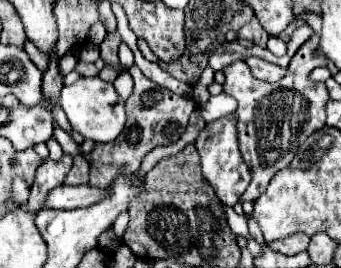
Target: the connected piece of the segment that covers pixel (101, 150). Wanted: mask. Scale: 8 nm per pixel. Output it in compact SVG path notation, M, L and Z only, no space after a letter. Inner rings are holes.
M136 65L128 69L134 79L134 93L126 101L126 127L112 143L96 143L90 151L90 181L88 185L106 189L112 179L122 171L136 171L148 151L156 145L174 143L186 129L184 125L184 97L168 93L164 87L150 81Z

